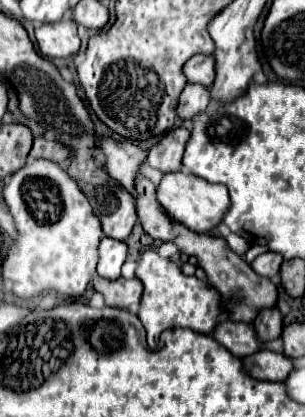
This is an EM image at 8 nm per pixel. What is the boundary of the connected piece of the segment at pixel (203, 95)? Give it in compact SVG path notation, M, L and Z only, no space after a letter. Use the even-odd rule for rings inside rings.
M189 83L189 85L185 85L185 89L179 97L177 115L181 119L191 119L197 111L205 111L209 101L211 101L209 87L201 85L201 83Z

